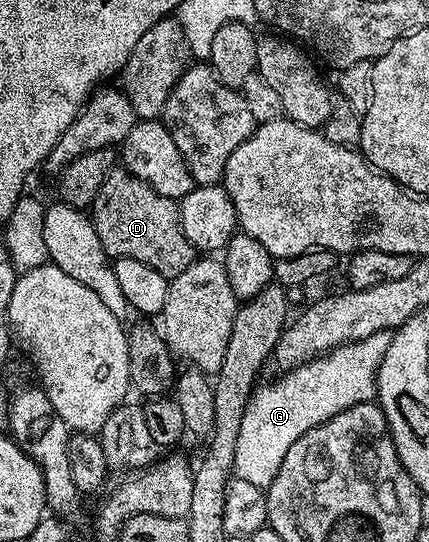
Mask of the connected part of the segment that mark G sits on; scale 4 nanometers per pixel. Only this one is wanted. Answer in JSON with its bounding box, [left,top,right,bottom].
[236,331,394,489]

